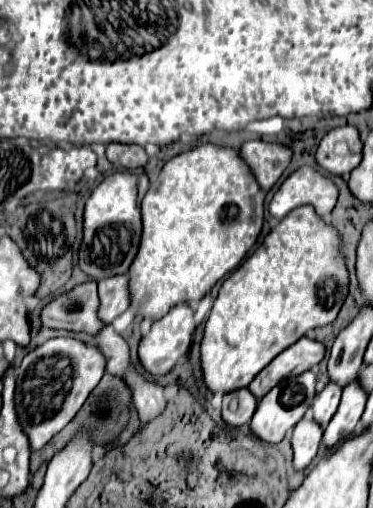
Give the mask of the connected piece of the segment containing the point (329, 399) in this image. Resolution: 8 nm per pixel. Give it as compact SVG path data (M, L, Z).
M328 383L314 399L312 411L314 411L314 421L318 425L322 425L322 429L330 423L330 419L334 417L338 403L340 403L340 393L342 389L336 383Z

